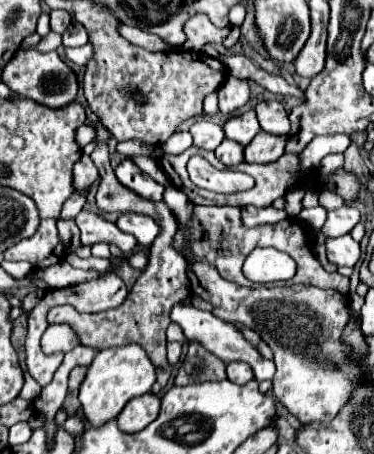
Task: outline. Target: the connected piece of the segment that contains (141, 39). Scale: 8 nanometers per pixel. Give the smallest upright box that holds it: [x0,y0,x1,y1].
[119,23,169,51]

